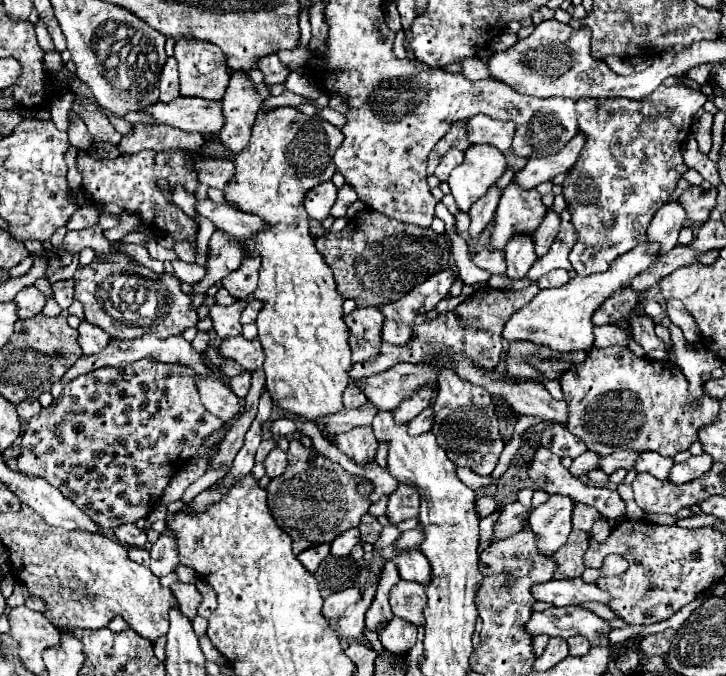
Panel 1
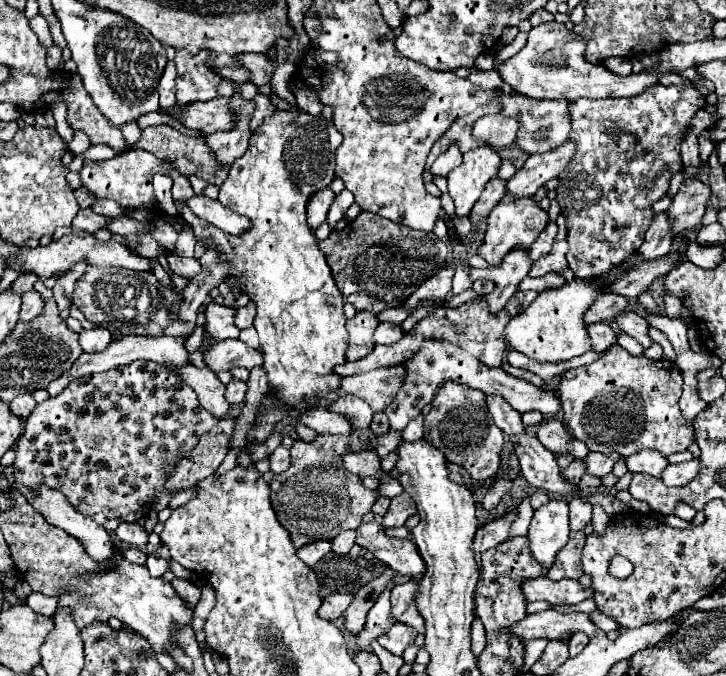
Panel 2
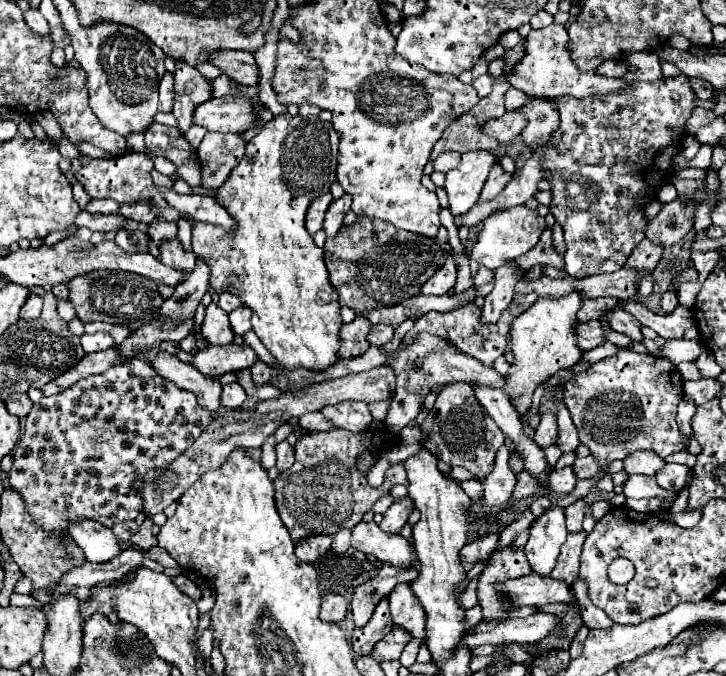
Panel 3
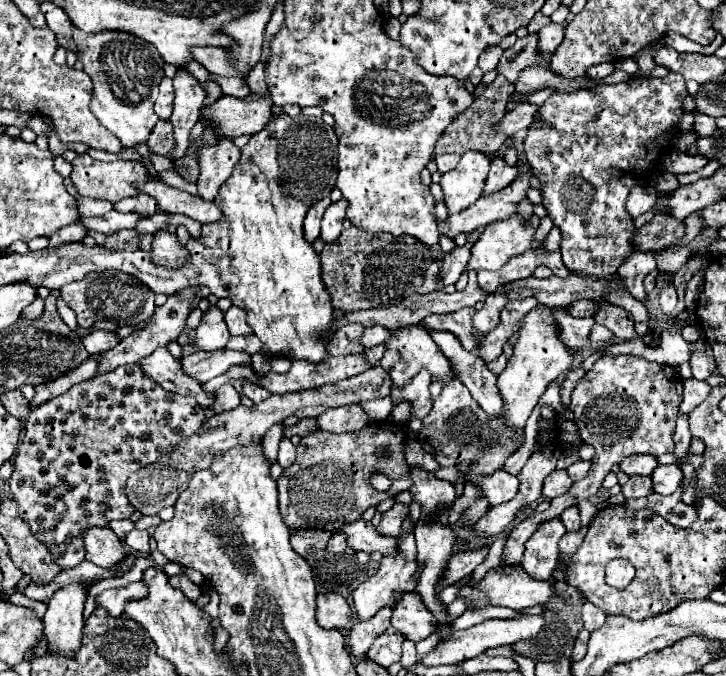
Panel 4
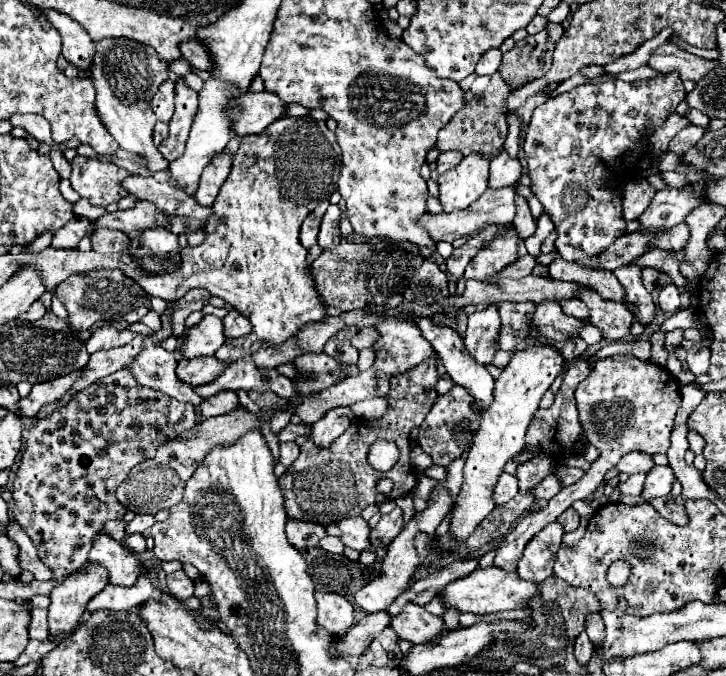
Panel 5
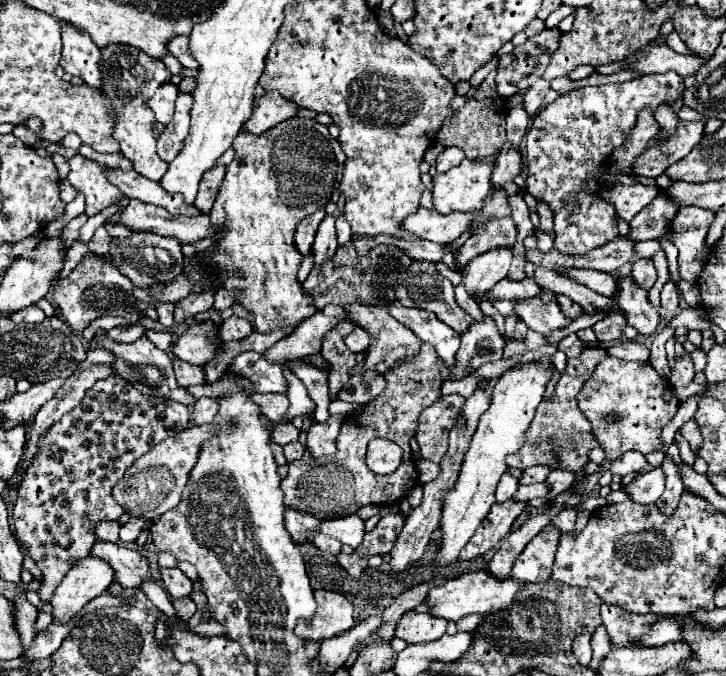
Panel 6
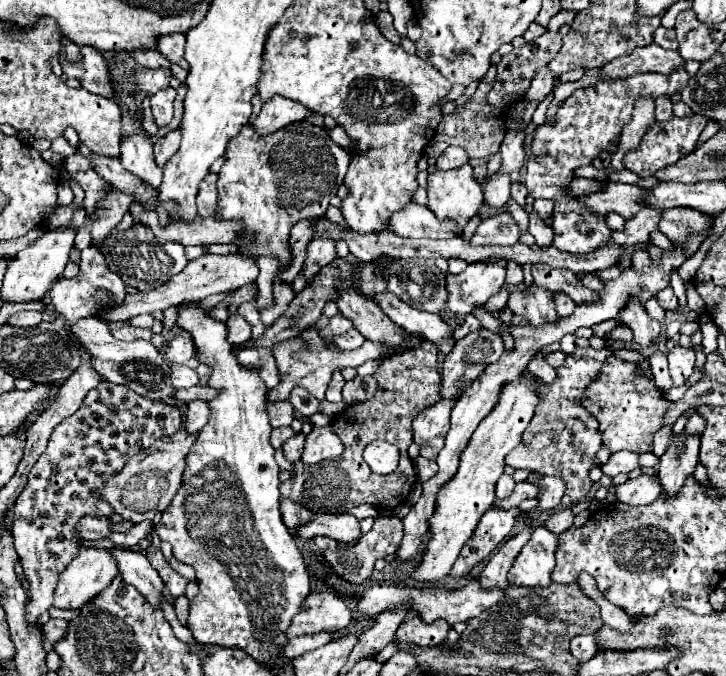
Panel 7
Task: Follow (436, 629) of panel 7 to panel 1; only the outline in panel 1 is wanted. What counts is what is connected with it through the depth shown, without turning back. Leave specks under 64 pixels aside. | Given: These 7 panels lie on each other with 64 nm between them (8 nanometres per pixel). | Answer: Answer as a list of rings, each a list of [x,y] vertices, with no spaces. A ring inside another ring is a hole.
[[[400,580],[390,592],[390,606],[394,616],[404,618],[416,626],[424,624],[422,616],[424,604],[426,604],[426,590],[422,584]]]

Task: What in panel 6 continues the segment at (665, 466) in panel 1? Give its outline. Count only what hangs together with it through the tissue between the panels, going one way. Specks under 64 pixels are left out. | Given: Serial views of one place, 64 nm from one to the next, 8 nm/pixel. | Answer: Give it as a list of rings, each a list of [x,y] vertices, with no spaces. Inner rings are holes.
[[[626,452],[624,456],[620,456],[620,458],[612,464],[610,472],[612,472],[612,474],[618,474],[618,476],[626,476],[626,474],[642,472],[642,470],[646,470],[646,468],[648,468],[648,460],[646,460],[644,454],[640,454],[640,452]]]

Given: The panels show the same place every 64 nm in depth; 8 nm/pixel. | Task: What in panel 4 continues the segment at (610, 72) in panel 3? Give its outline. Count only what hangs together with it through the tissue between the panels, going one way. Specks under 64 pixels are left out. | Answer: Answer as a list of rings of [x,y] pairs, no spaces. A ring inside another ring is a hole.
[[[604,62],[604,64],[592,66],[592,68],[588,70],[588,76],[592,76],[592,78],[598,78],[598,80],[602,80],[602,78],[610,76],[610,74],[612,74],[614,70],[616,70],[616,68],[614,68],[614,64],[612,64],[612,62]]]

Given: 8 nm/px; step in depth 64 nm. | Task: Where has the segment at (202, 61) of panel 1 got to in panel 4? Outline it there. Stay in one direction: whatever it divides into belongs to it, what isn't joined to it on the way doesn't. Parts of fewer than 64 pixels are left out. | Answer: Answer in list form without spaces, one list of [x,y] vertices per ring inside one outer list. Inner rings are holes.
[[[178,68],[174,76],[174,90],[176,90],[176,98],[174,98],[174,112],[170,116],[170,122],[174,126],[176,150],[172,160],[178,160],[184,156],[188,148],[188,134],[192,126],[198,122],[200,108],[204,106],[208,94],[200,86],[198,78],[194,78],[186,68]]]

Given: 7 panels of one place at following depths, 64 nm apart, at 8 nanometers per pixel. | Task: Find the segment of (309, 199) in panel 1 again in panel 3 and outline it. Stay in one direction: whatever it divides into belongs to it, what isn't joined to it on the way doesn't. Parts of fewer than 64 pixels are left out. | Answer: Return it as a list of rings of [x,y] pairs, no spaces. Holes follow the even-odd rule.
[[[326,192],[322,196],[318,196],[310,206],[308,206],[308,214],[306,214],[306,228],[310,234],[316,234],[320,228],[322,228],[322,222],[324,222],[324,214],[332,202],[332,194]]]

